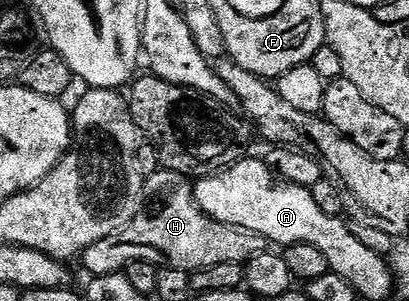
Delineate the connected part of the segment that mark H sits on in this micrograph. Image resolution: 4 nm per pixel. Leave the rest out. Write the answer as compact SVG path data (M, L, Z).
M159 168L156 173L146 178L146 198L148 201L142 213L135 216L130 226L126 226L119 234L113 234L92 244L82 253L80 263L82 262L83 268L87 270L87 275L116 274L125 271L126 266L132 264L132 260L148 260L159 268L171 266L193 272L212 268L212 264L228 264L229 262L245 264L268 249L264 236L256 232L248 232L248 228L230 226L227 222L217 222L212 216L205 214L194 199L194 182L185 174Z

